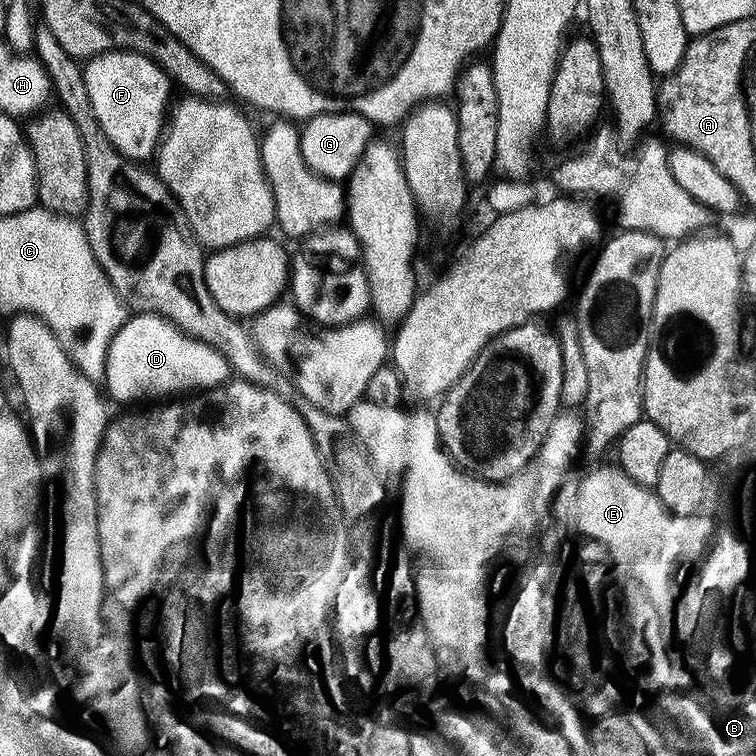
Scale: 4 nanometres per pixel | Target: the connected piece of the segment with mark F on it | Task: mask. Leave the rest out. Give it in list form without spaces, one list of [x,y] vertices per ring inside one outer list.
[[[103,52],[83,65],[83,73],[92,115],[106,138],[125,159],[151,161],[165,131],[173,99],[174,85],[167,74],[137,52]]]

